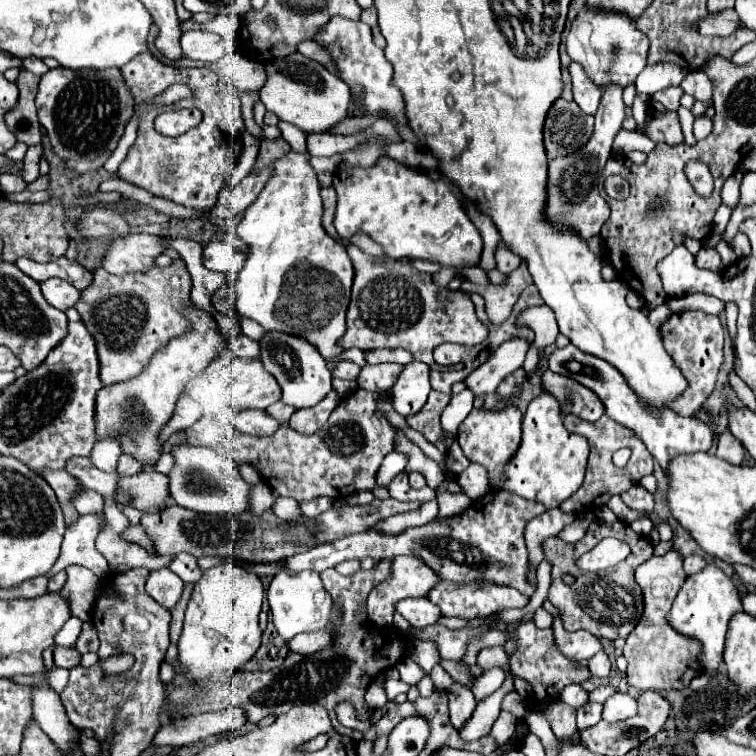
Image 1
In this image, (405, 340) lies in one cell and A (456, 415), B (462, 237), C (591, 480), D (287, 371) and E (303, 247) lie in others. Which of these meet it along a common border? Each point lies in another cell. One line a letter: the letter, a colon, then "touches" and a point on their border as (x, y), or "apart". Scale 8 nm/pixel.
A: apart
B: touches (397, 259)
C: apart
D: apart
E: touches (350, 297)

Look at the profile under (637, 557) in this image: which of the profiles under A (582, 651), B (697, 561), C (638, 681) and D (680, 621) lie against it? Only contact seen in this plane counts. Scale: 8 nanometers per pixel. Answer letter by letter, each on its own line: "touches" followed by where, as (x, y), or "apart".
A: touches (578, 629)
B: apart
C: touches (642, 596)
D: apart

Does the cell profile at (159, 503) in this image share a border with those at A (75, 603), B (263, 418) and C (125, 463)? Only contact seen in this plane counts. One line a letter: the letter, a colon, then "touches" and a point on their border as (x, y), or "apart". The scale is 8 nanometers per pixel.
A: apart
B: apart
C: touches (132, 473)

